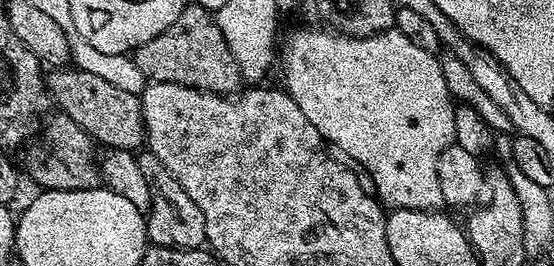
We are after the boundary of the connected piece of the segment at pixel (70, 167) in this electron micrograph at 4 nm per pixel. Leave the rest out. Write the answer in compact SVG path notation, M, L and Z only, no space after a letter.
M49 115L43 121L44 137L37 148L29 150L28 157L24 160L24 168L28 171L29 178L34 183L41 184L39 187L44 190L86 191L101 187L102 177L98 155L96 156L98 148L92 135L82 130L82 126L78 126L78 122L74 122L69 116L55 115Z

